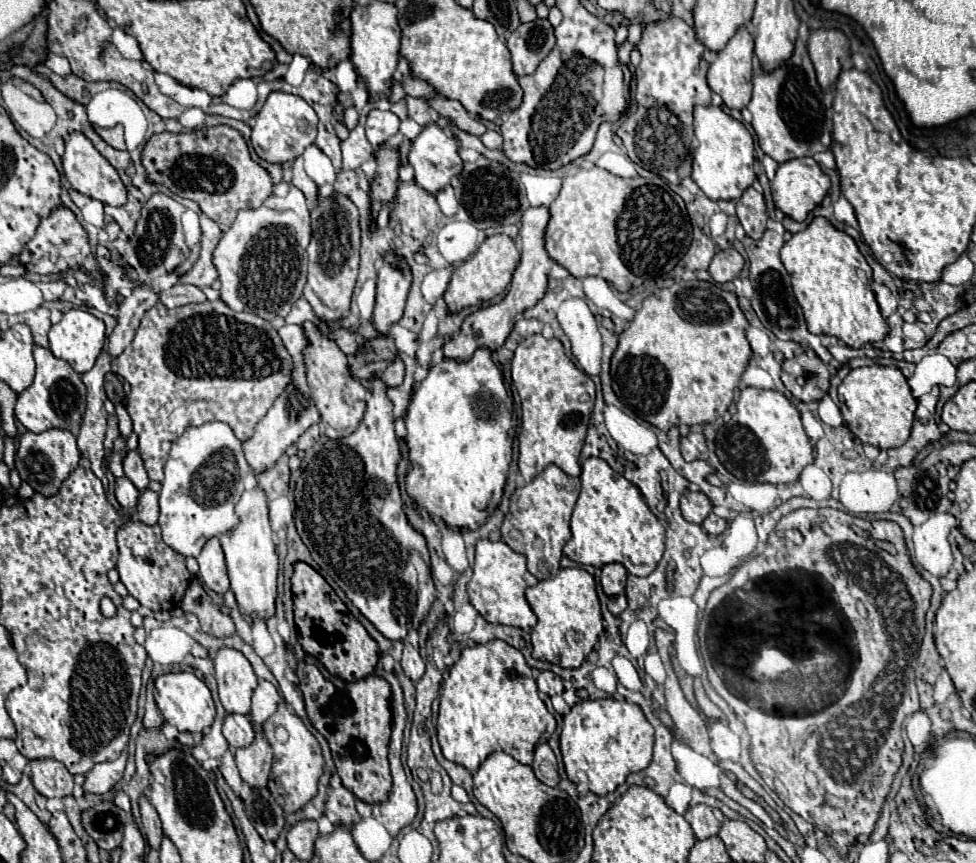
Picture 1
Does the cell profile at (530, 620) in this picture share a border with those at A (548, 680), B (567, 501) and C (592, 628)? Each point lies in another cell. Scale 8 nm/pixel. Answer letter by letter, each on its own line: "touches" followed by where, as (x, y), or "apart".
A: apart
B: touches (523, 555)
C: touches (531, 606)

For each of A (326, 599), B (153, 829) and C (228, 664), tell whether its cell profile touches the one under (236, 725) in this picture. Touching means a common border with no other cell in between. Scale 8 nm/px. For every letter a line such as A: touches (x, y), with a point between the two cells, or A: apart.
A: apart
B: apart
C: touches (237, 713)

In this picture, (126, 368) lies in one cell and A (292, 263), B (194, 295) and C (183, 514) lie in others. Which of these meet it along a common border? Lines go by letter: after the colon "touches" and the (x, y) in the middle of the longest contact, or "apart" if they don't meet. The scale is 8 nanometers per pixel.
A: touches (245, 311)
B: touches (180, 305)
C: touches (198, 425)

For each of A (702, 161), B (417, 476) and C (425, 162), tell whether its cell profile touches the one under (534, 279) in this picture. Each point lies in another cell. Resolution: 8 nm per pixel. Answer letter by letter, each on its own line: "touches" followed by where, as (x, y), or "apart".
A: apart
B: touches (472, 355)
C: apart

